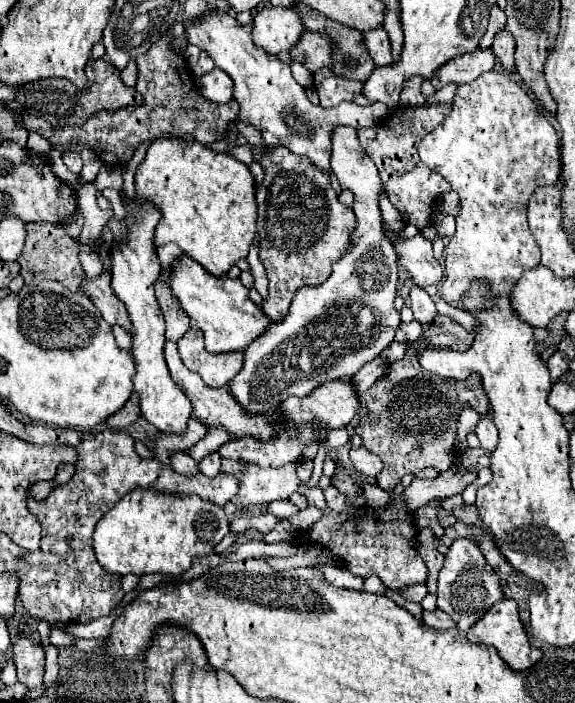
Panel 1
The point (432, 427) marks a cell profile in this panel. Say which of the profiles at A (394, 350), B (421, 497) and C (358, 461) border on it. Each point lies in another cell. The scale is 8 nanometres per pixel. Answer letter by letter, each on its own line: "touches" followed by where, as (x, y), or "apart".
A: touches (399, 359)
B: touches (447, 469)
C: touches (378, 457)

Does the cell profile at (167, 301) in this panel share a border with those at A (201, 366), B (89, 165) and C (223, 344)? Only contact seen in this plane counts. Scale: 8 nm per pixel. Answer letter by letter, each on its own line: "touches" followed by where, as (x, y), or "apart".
A: touches (185, 333)
B: apart
C: touches (178, 302)

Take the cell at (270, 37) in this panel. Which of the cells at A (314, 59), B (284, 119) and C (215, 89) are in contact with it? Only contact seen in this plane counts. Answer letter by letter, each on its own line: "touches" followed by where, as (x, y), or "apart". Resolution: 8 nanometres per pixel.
A: touches (296, 42)
B: touches (257, 45)
C: apart

